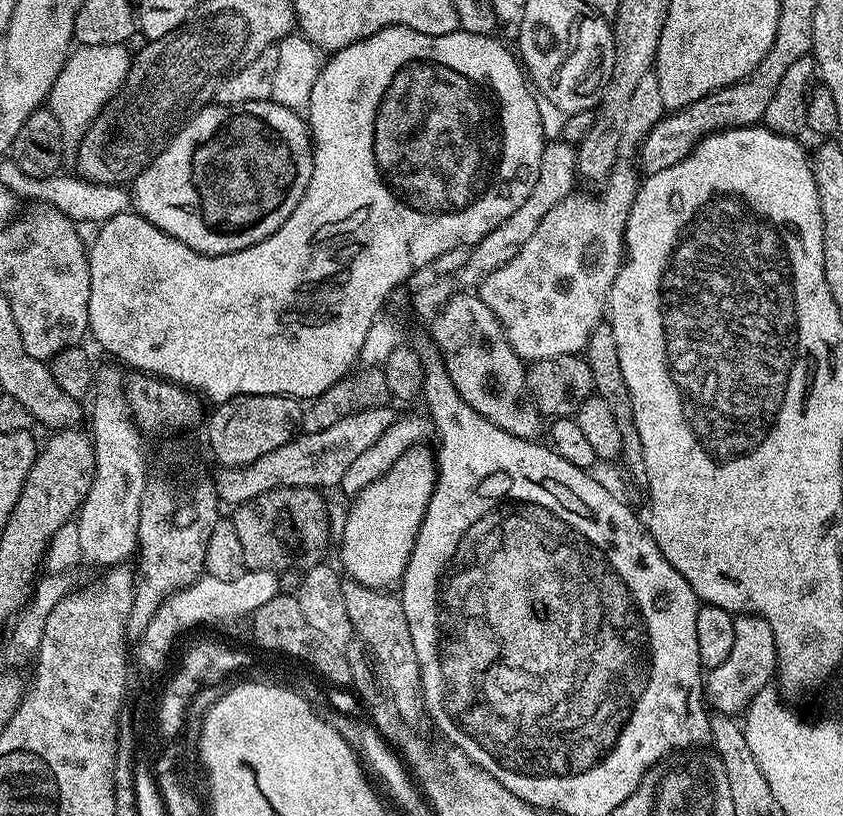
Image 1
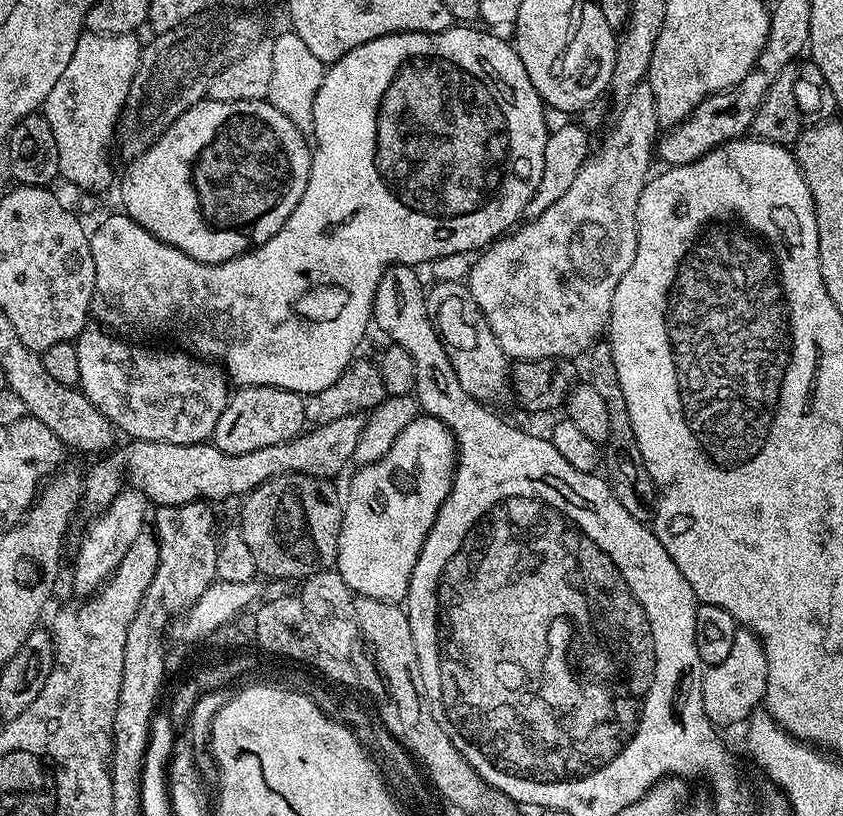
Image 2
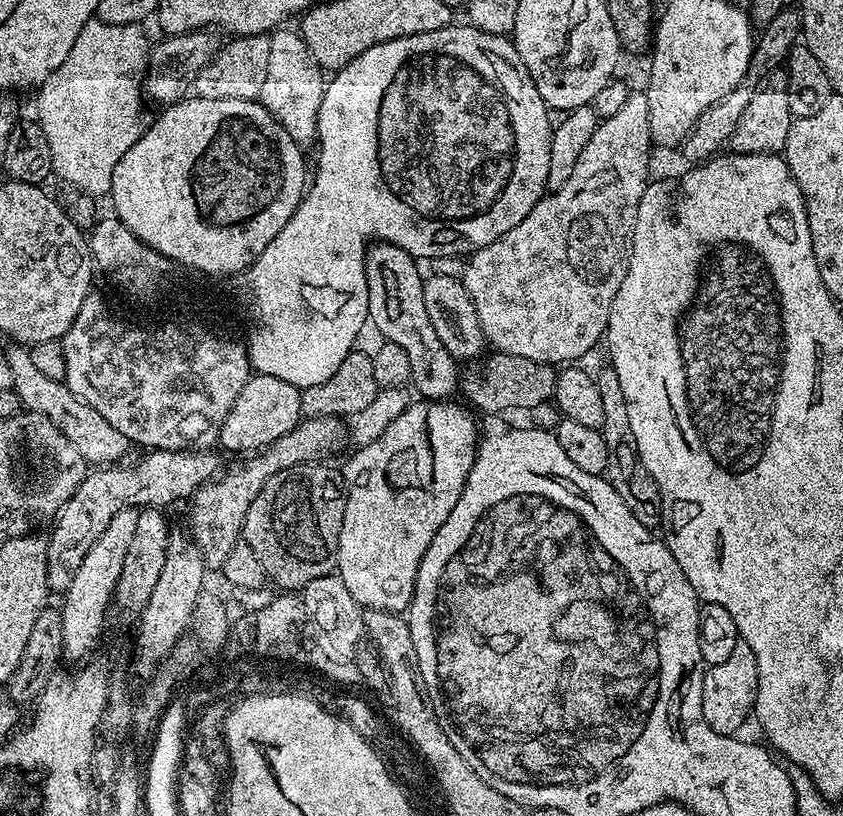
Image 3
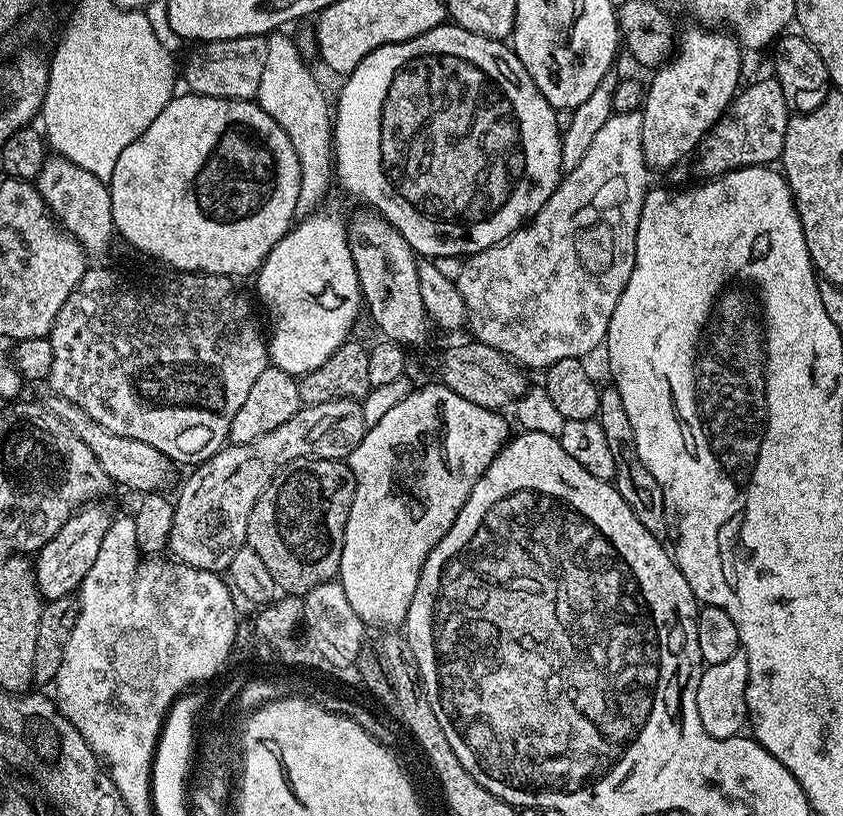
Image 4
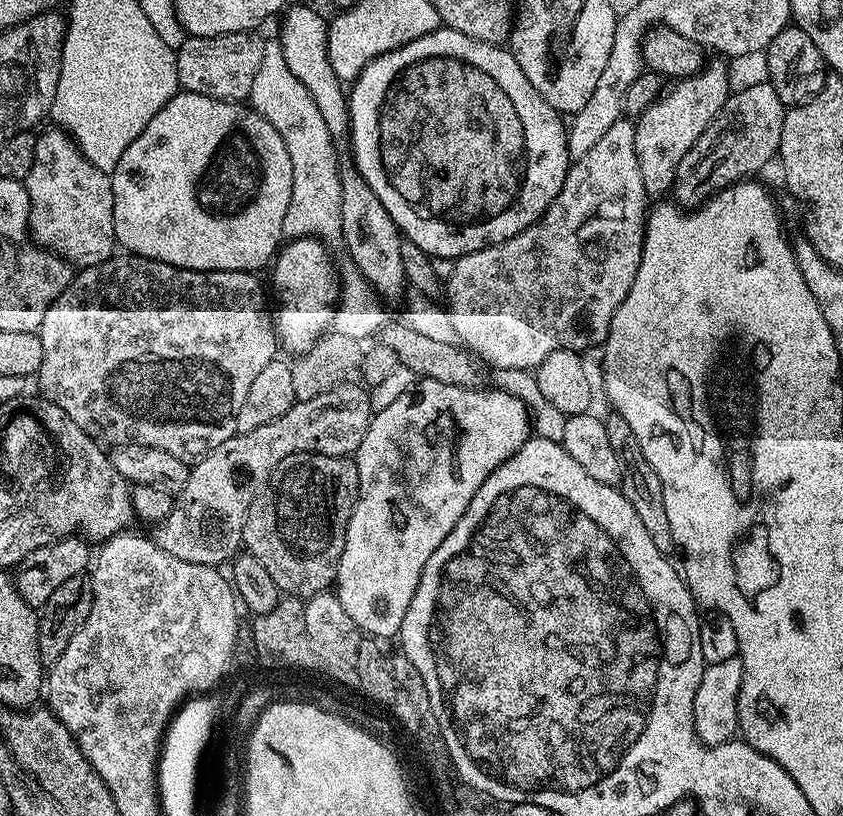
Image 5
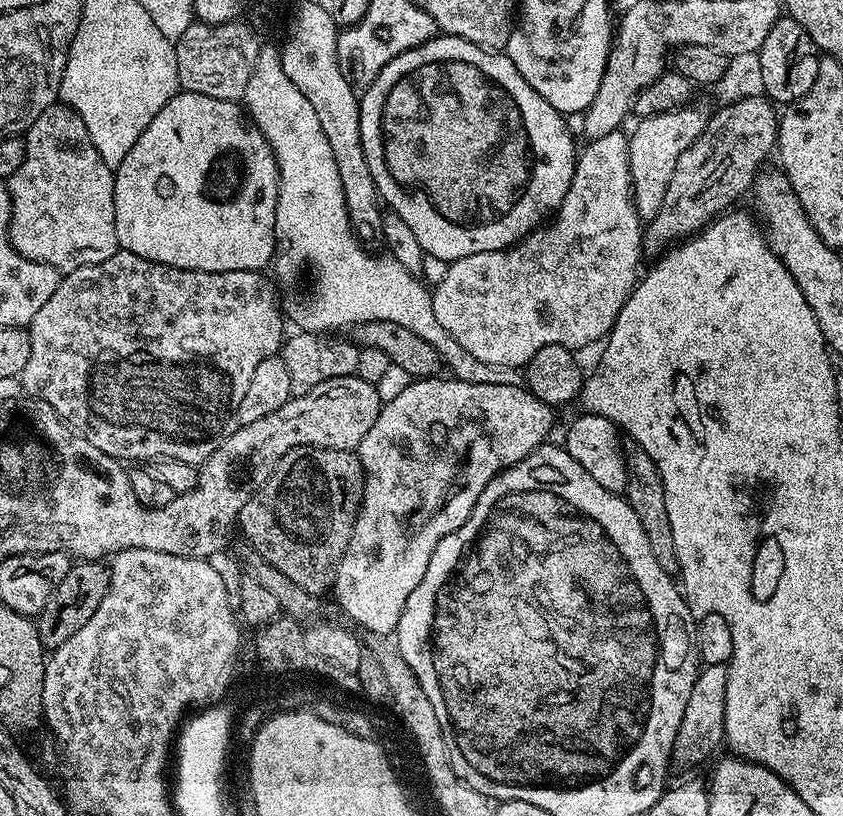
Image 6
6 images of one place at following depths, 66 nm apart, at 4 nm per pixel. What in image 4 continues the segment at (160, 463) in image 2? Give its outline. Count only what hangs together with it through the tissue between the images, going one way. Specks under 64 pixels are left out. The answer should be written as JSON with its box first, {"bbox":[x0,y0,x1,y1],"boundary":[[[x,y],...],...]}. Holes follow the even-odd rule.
{"bbox":[35,502,114,601],"boundary":[[[89,502],[83,508],[78,508],[76,514],[64,523],[57,536],[50,538],[50,542],[46,542],[46,546],[35,553],[36,589],[45,601],[72,596],[86,578],[90,566],[94,566],[94,558],[98,558],[102,538],[106,538],[106,530],[114,519],[114,512],[100,503],[104,502]]]}

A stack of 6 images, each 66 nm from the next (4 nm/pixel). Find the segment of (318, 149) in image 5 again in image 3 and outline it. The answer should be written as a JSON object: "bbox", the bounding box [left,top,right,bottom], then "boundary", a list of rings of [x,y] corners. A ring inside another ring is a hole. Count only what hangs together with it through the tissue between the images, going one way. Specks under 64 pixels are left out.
{"bbox":[259,26,326,149],"boundary":[[[281,26],[270,35],[270,63],[259,103],[294,138],[301,149],[315,145],[319,137],[318,116],[326,87],[326,76],[310,54],[303,36],[292,26]]]}

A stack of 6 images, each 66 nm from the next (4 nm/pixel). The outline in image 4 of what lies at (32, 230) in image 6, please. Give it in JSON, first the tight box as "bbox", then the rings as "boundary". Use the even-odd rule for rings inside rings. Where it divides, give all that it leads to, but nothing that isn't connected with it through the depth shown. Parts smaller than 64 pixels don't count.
{"bbox":[35,154,114,253],"boundary":[[[55,154],[44,161],[40,175],[36,177],[35,186],[42,194],[48,211],[52,213],[57,224],[70,233],[85,250],[85,253],[104,252],[108,243],[114,240],[110,194],[105,181],[86,174],[69,160]]]}

